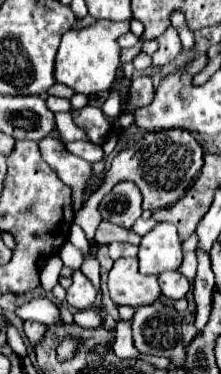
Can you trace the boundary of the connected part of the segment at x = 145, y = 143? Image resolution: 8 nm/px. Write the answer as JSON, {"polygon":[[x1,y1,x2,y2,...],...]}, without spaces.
{"polygon":[[159,130,159,132,145,134,143,138,131,142,125,150,121,150,113,158,111,168,105,174,105,180,91,194,91,198,85,202,85,206,75,214,73,222,77,222,83,228,89,244,93,244,95,230,101,222,101,214,97,212,97,204,117,182,121,182,121,180,135,182,143,194,143,208,145,210,159,210,159,208,173,206,177,200,181,200,185,196,185,192,189,190,193,178,201,172,201,168,203,168,203,148,191,136,191,132,187,132,187,130]]}

